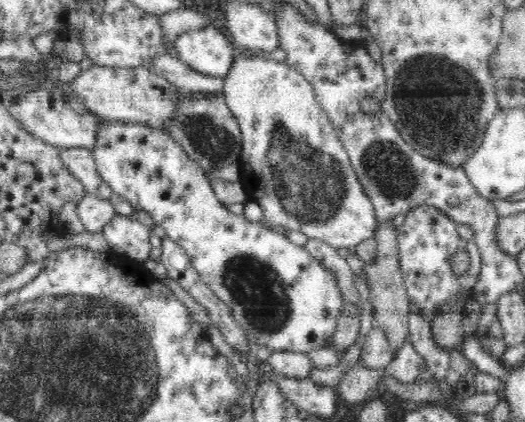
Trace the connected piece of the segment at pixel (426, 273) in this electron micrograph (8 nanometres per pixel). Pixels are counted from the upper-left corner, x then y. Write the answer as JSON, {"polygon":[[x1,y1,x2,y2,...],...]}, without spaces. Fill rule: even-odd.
{"polygon":[[428,205,411,210,398,230,398,253,407,296,419,309,422,318,431,320,435,314,443,312,443,304,455,302,461,296,473,296,472,292,480,276,481,253,473,241,460,239,456,224,441,211],[457,250,467,250,471,258,469,271,463,276,455,276,451,259]]}

